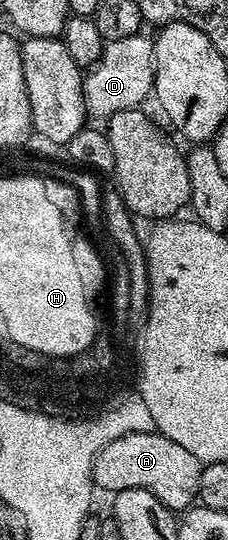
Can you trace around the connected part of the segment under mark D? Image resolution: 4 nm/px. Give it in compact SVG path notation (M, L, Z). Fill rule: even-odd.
M138 33L104 45L99 59L83 76L83 95L88 115L106 120L119 111L138 109L154 91L154 39Z

